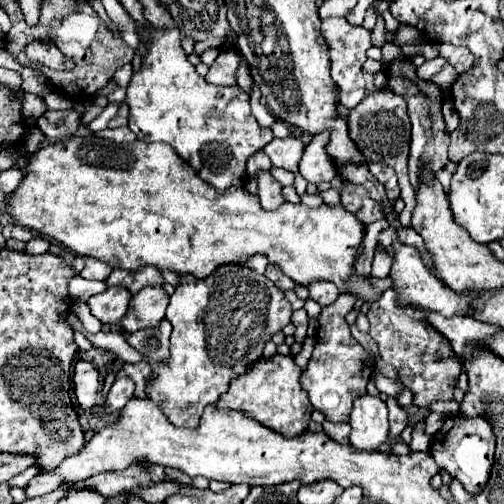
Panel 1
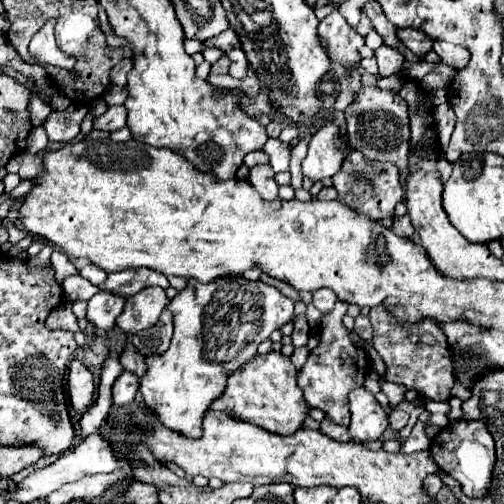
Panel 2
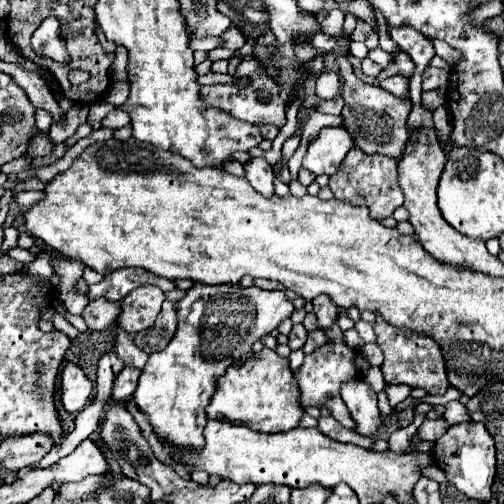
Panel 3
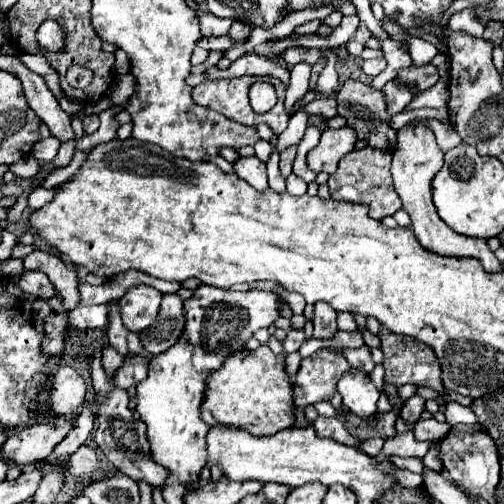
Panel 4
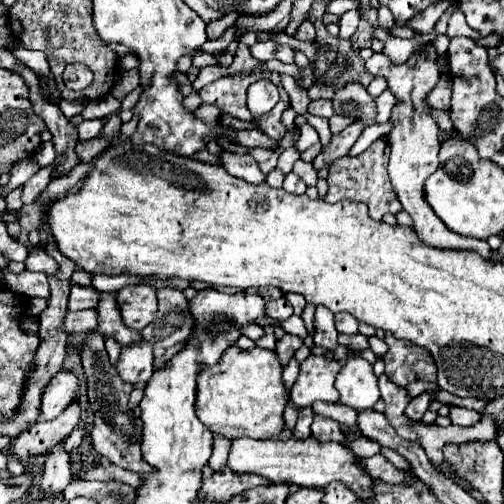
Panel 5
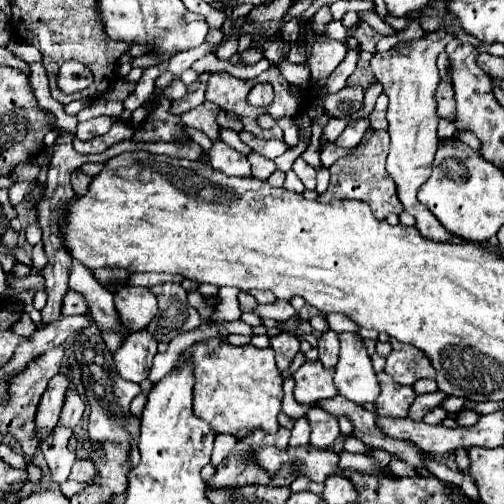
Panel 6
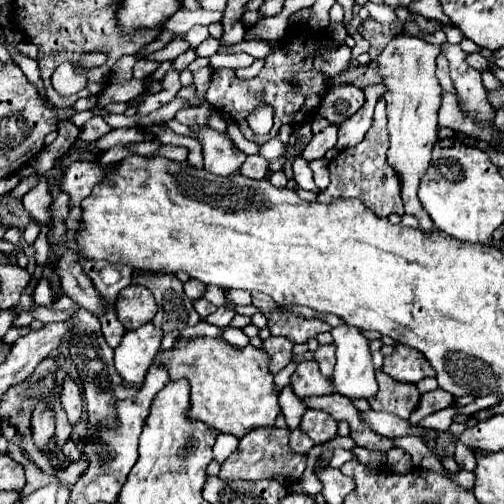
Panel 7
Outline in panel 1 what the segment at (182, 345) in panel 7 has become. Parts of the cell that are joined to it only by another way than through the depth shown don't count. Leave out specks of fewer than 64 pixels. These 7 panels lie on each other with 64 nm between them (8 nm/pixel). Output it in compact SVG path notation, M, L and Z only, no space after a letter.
M274 354L272 358L262 358L250 364L242 376L236 376L230 382L228 392L220 396L216 408L230 408L244 412L248 418L256 418L260 424L286 438L298 436L302 430L306 430L310 414L314 410L308 400L308 394L300 386L300 374L302 370L294 364L292 356Z

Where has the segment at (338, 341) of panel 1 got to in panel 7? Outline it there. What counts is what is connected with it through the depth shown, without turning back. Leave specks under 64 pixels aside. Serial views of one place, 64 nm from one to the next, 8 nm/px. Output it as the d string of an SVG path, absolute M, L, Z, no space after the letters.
M304 360L296 366L292 378L290 378L290 386L294 390L294 394L298 398L306 398L306 396L324 396L324 394L332 394L332 380L320 376L320 370L316 368L314 360Z

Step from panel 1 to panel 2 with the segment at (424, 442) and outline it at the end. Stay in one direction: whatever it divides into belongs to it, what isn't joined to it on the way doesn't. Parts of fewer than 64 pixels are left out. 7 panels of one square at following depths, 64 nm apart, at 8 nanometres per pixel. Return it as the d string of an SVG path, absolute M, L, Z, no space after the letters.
M412 430L412 436L402 444L402 450L400 452L404 452L404 454L412 454L412 452L416 452L416 450L426 450L426 448L430 448L430 438L426 436L426 432L424 430Z

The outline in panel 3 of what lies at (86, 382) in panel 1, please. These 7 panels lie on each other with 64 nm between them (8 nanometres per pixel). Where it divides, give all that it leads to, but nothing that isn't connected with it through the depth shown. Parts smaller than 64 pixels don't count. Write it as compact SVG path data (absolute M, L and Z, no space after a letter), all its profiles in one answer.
M66 364L60 374L60 390L62 390L60 396L62 408L66 412L80 412L90 400L92 384L88 382L80 366Z

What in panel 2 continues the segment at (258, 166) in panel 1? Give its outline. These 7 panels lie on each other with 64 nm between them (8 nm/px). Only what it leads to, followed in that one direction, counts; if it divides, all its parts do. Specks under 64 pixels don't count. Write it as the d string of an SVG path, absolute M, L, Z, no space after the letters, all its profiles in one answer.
M254 151L254 152L248 153L244 157L243 162L250 169L258 163L268 163L269 162L269 156L265 152Z

